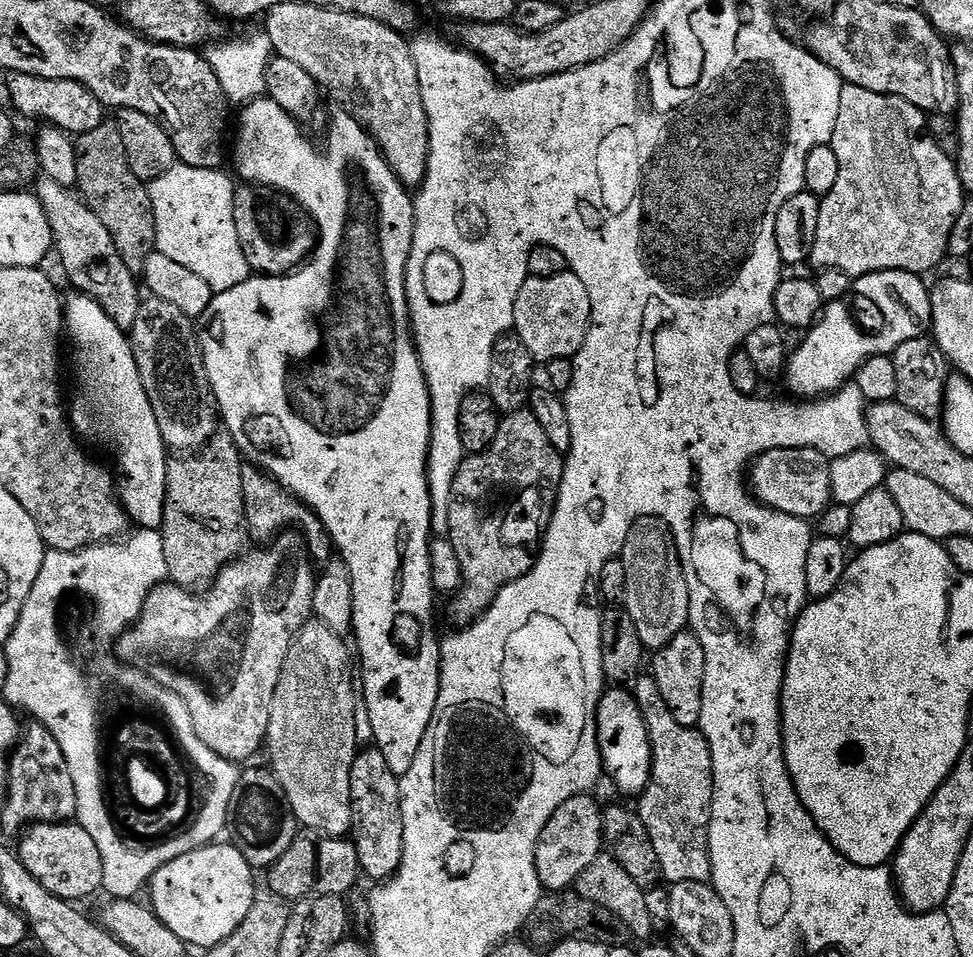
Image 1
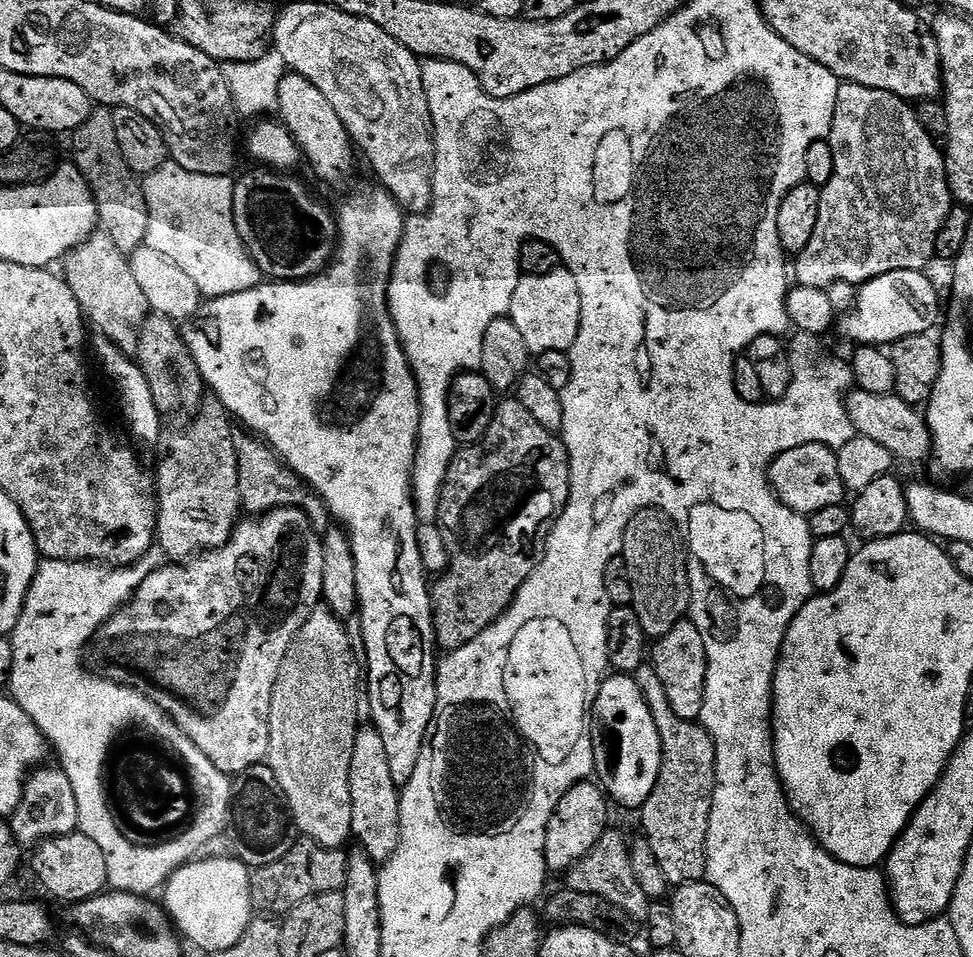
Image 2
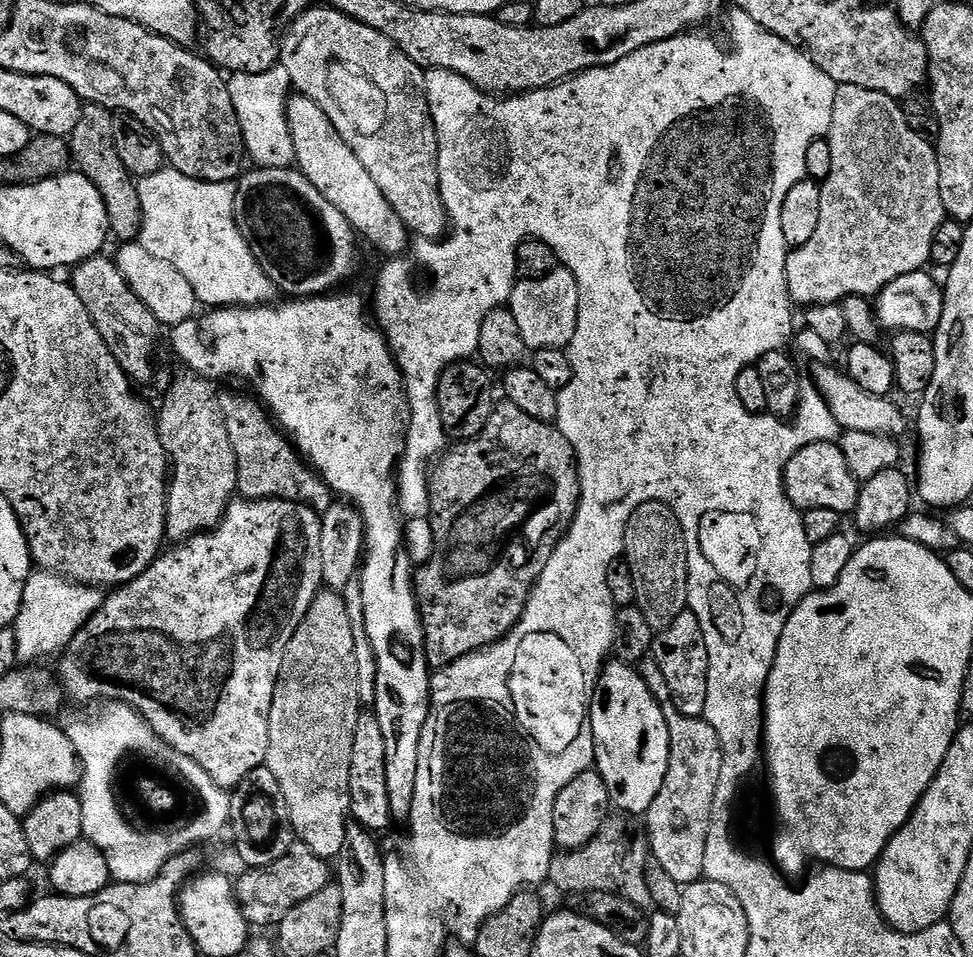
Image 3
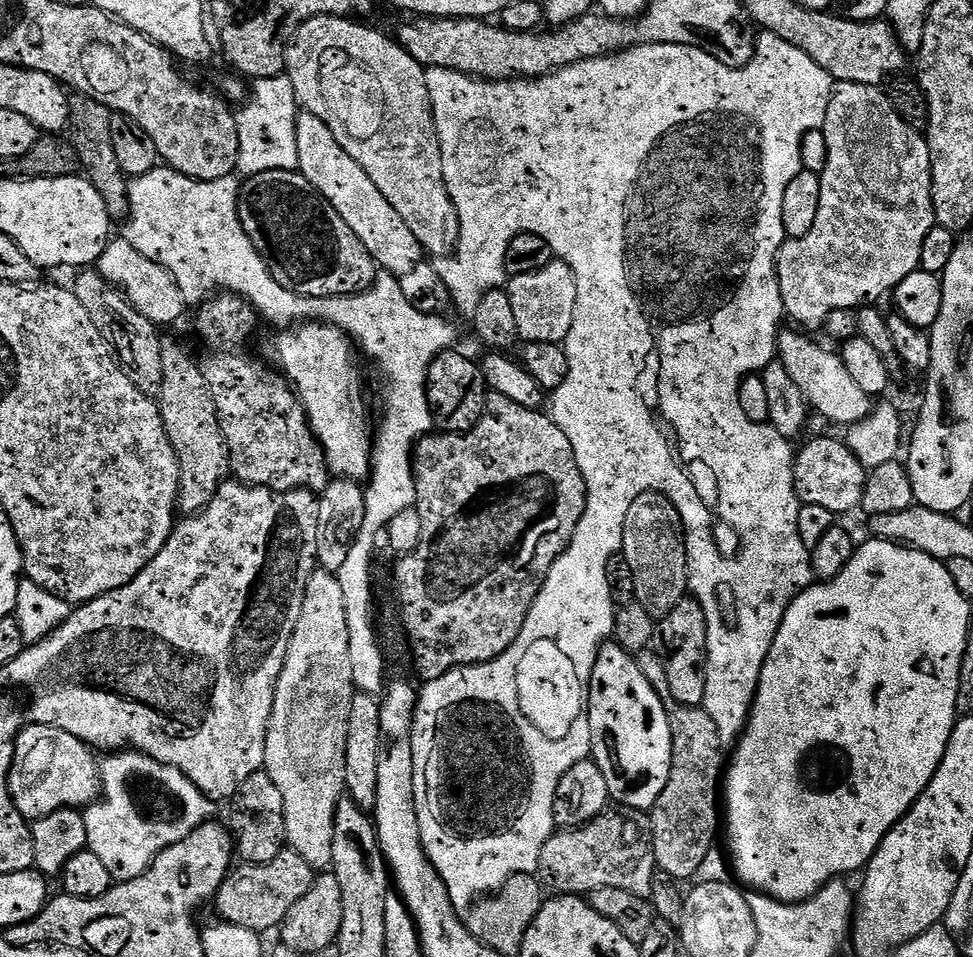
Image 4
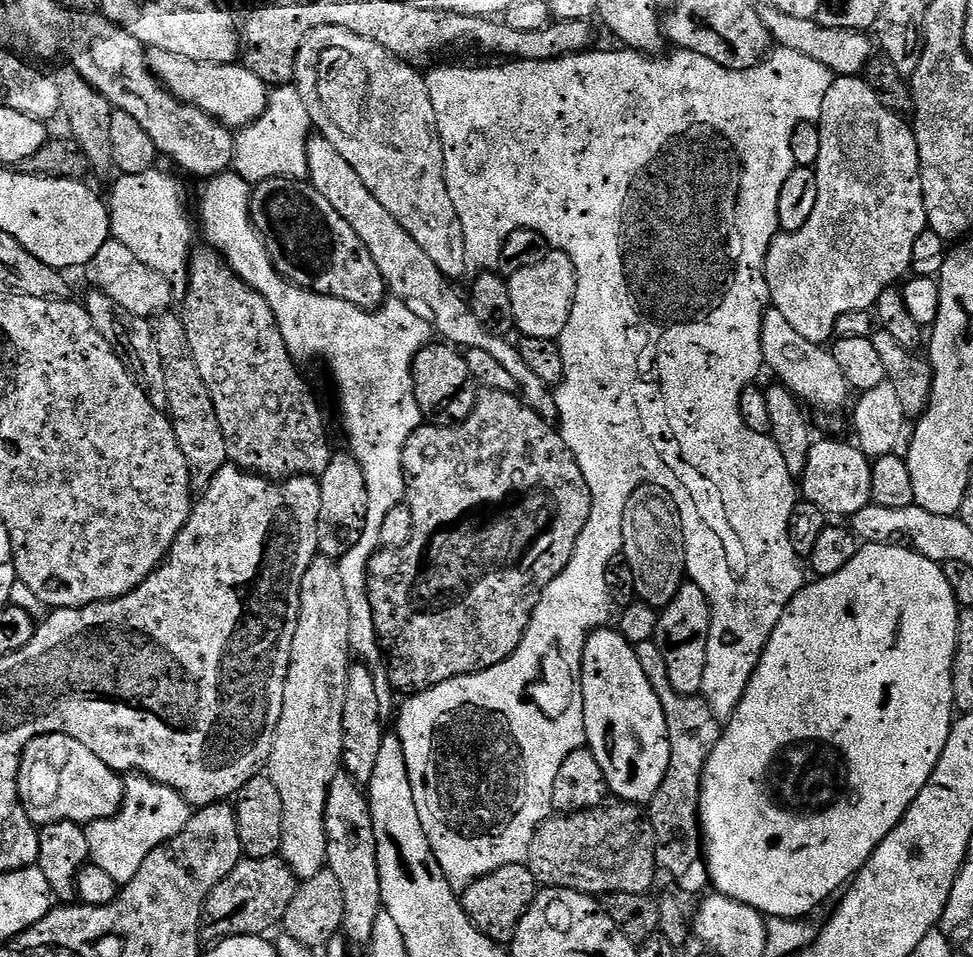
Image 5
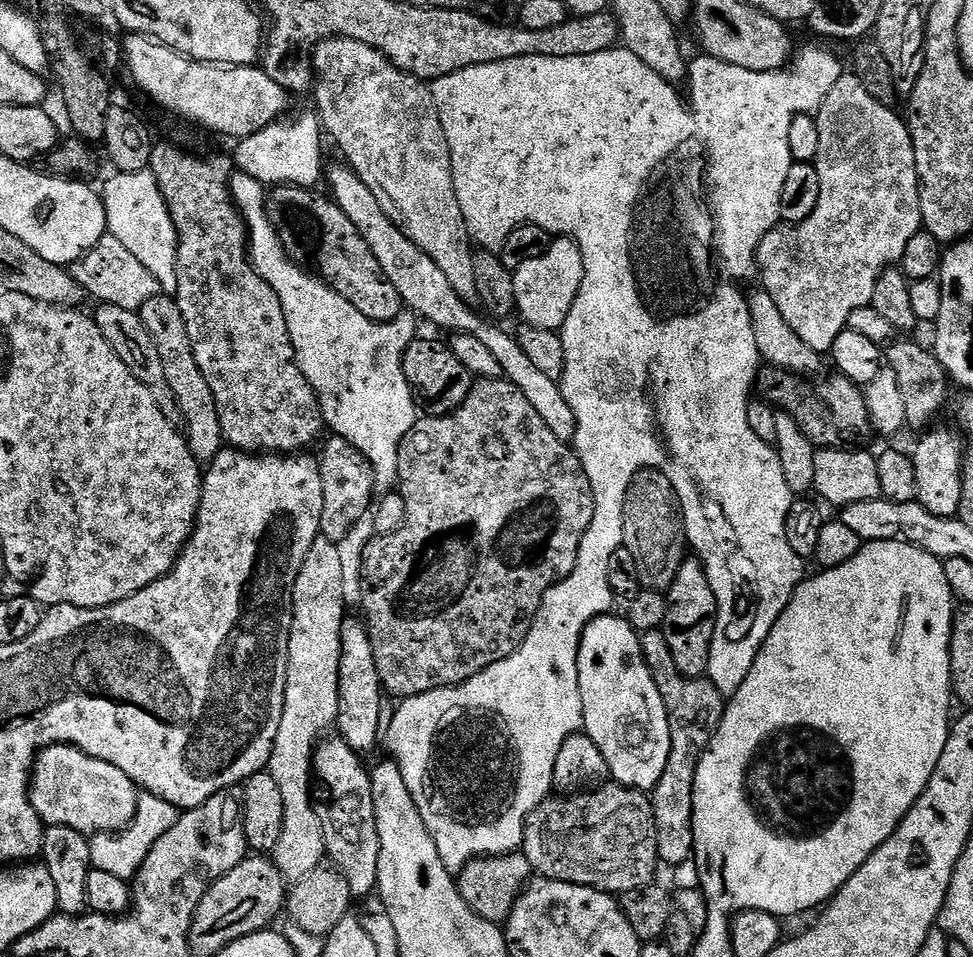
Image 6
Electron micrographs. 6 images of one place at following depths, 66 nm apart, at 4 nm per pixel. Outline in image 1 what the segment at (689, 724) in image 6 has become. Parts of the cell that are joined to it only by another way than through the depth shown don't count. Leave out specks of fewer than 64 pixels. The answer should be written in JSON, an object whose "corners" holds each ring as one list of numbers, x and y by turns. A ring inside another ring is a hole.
{"corners":[[641,674,634,681,634,695,648,727,652,747,652,777,638,797,638,811,654,842,660,875,669,885,682,882,707,884,712,879,708,857,708,823,712,817,714,774,708,739,696,728,674,722,666,707,658,682,651,674]]}

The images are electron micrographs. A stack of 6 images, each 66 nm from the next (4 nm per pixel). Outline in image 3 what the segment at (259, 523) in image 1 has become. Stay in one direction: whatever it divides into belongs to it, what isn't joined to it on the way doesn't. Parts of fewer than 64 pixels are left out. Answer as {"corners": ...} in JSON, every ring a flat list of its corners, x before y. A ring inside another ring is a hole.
{"corners":[[232,392,220,396,226,434,230,434,230,446,234,446,238,466,239,495,245,500,296,500,321,514,333,511,334,493,328,483,309,467,259,399,248,396,235,396]]}

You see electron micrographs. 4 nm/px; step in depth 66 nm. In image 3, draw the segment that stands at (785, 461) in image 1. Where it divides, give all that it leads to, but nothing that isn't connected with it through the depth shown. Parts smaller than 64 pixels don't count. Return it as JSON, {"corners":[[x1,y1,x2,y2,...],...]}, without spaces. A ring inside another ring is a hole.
{"corners":[[814,442,810,446,802,446,784,471,784,489,795,508,821,508,834,510,841,514,852,514,856,511,861,481,850,474,850,466,846,466,846,454,842,454,839,443]]}

